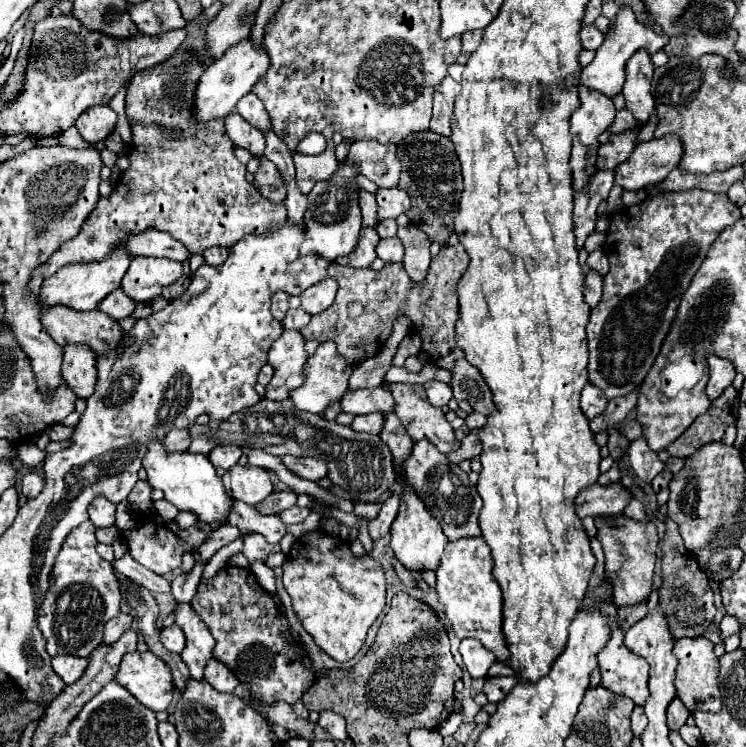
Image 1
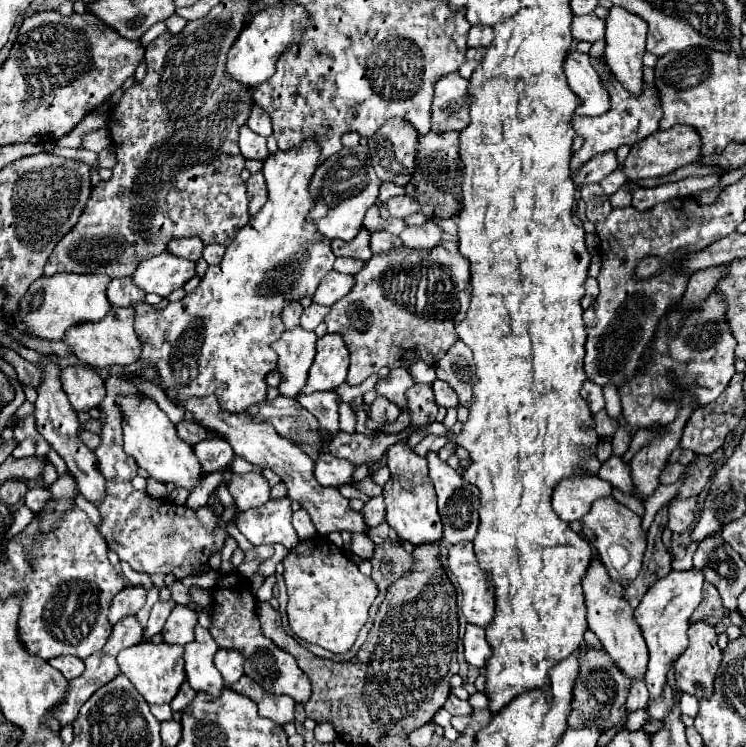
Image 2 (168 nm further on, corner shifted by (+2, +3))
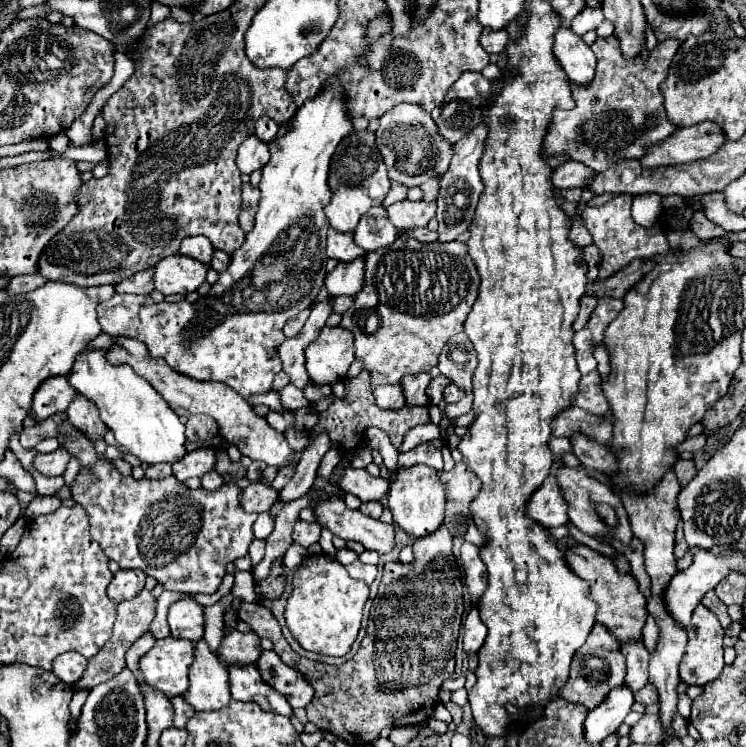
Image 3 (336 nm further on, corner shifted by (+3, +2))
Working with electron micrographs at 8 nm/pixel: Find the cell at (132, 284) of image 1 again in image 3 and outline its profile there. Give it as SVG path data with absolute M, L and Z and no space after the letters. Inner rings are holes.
M182 254L162 258L156 266L154 288L166 296L194 292L202 282L206 282L208 268L210 266Z

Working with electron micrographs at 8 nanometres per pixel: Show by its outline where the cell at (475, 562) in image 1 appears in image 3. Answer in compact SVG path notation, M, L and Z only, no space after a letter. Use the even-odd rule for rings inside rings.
M464 542L462 546L462 566L466 572L466 584L468 584L468 592L474 598L480 598L488 586L488 578L486 578L486 566L480 558L480 548Z

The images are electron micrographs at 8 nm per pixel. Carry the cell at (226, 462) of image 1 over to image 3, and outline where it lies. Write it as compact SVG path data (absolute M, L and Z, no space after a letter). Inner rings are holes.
M208 446L208 448L198 448L194 452L188 452L186 458L180 458L178 462L174 462L172 474L180 482L184 482L192 476L204 476L206 472L210 472L214 468L216 452L218 452L218 446Z

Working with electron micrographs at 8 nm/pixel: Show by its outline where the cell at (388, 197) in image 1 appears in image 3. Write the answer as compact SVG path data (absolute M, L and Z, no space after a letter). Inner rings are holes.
M402 200L388 206L388 218L400 232L426 226L434 216L434 212L436 212L436 202L428 204L428 202Z

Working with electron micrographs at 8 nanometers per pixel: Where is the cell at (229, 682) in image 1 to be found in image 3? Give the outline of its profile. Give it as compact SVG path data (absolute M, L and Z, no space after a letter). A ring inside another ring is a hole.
M230 632L224 636L222 644L220 644L220 656L222 660L230 666L230 664L250 664L258 660L258 654L262 654L262 646L260 646L260 636L256 636L254 632Z

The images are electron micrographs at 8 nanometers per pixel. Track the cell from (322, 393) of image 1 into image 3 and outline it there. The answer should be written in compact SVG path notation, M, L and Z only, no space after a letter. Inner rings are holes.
M324 326L320 336L306 348L306 370L314 384L332 384L346 378L346 372L354 360L354 336L340 326Z

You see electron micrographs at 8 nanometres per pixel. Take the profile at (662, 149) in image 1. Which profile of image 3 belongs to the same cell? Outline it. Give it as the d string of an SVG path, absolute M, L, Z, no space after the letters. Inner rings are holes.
M700 122L690 128L678 128L668 140L648 148L640 162L648 168L688 164L708 158L724 142L726 136L722 136L722 128L716 122Z

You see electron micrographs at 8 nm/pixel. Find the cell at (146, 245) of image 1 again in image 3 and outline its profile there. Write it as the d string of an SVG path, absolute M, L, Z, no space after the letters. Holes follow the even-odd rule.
M190 236L190 238L184 238L184 242L180 246L180 254L200 260L204 264L210 264L210 258L214 254L214 246L206 236Z

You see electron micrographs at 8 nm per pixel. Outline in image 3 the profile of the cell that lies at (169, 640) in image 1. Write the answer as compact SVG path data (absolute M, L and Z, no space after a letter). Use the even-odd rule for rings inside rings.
M194 598L178 600L170 606L168 624L174 638L198 642L204 636L204 606Z

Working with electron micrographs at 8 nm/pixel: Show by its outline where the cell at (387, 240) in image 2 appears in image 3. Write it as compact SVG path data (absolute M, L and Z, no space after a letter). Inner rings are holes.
M384 206L370 208L358 222L354 230L354 242L366 252L390 246L398 236L398 230L388 220Z

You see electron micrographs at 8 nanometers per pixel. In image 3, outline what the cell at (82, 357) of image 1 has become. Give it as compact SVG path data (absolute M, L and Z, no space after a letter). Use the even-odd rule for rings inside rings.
M84 396L74 398L74 402L66 410L66 414L68 414L68 420L72 422L72 426L78 428L82 434L86 434L86 438L90 442L96 442L98 438L104 438L108 428L100 420L98 408L88 398L84 398Z

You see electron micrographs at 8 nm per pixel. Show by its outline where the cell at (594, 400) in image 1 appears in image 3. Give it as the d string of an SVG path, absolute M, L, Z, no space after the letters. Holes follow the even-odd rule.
M598 370L586 374L580 378L578 384L578 394L573 398L573 405L590 412L590 414L606 414L608 412L608 402L600 390L600 374Z

